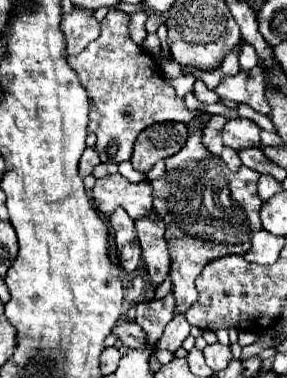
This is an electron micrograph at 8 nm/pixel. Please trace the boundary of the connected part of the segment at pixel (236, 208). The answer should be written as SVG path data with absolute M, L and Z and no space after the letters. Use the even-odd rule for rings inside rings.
M203 113L199 117L199 129L193 131L187 139L187 143L183 145L183 149L179 153L175 153L173 157L165 159L165 175L151 181L153 185L153 201L155 201L155 211L157 215L165 221L167 227L167 243L169 243L169 255L171 255L171 281L173 281L173 297L175 297L175 313L185 313L195 301L197 301L197 289L195 289L195 277L203 271L203 267L219 257L225 255L245 255L251 247L251 239L253 233L261 231L261 219L259 219L259 211L261 211L261 199L257 195L257 179L259 173L249 169L249 167L241 167L239 171L229 171L223 163L221 157L213 155L203 143L201 143L201 133L207 125L211 115ZM207 237L227 237L227 243L219 243L219 241L209 241Z

